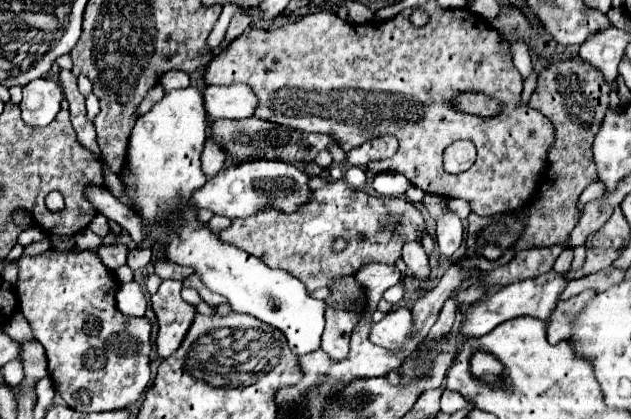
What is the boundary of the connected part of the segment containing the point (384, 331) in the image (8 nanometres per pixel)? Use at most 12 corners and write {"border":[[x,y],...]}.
{"border":[[408,307],[374,323],[370,341],[396,353],[414,329]]}

